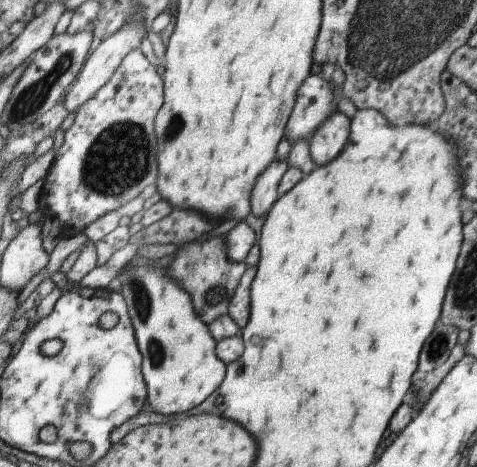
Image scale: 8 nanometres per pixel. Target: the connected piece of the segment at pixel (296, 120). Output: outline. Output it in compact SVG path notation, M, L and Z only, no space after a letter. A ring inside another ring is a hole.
M311 73L296 93L296 105L286 124L285 135L290 143L310 140L312 133L334 113L333 86L326 83L320 74Z

